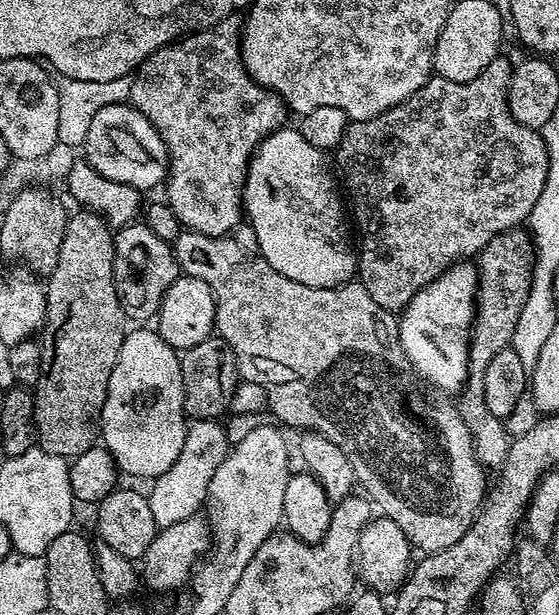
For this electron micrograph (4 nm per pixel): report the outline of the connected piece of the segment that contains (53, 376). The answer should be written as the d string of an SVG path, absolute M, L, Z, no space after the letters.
M78 209L66 221L64 241L60 241L60 257L56 269L45 280L46 309L40 328L42 360L38 382L33 384L34 430L37 446L43 451L63 457L73 457L95 446L100 439L102 406L120 345L128 330L128 320L120 305L114 280L115 232L97 211Z

